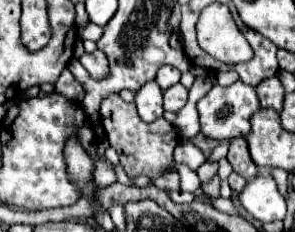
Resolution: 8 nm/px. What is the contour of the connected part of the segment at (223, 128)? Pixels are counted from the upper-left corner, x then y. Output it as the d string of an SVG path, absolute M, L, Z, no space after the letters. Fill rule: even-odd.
M235 81L229 87L221 87L221 85L213 85L211 91L197 101L197 111L199 111L199 119L201 119L201 133L205 137L217 139L217 141L225 141L225 139L235 139L235 137L245 137L251 129L249 125L249 117L259 109L259 99L253 87Z

